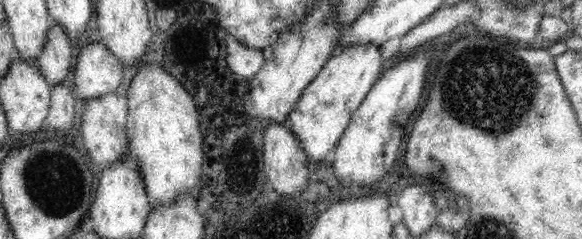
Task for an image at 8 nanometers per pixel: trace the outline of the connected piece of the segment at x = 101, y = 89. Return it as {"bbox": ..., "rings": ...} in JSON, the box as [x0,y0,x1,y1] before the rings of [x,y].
{"bbox":[75,42,123,102],"rings":[[[101,42],[83,48],[75,65],[75,93],[84,102],[120,92],[123,64]]]}

